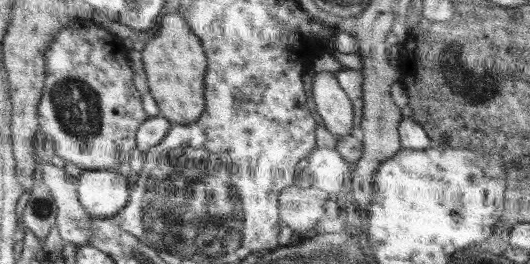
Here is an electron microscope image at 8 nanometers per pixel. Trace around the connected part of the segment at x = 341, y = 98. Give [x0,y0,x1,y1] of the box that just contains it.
[312,73,354,140]

